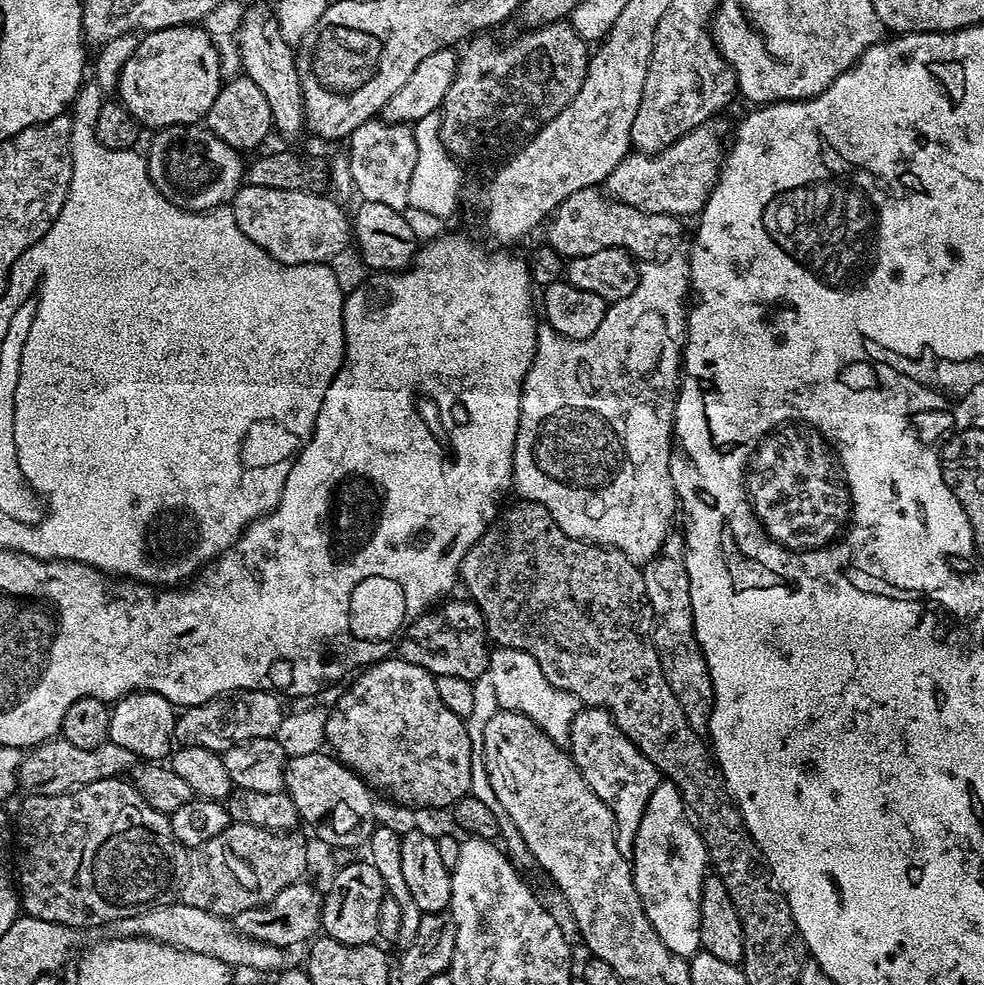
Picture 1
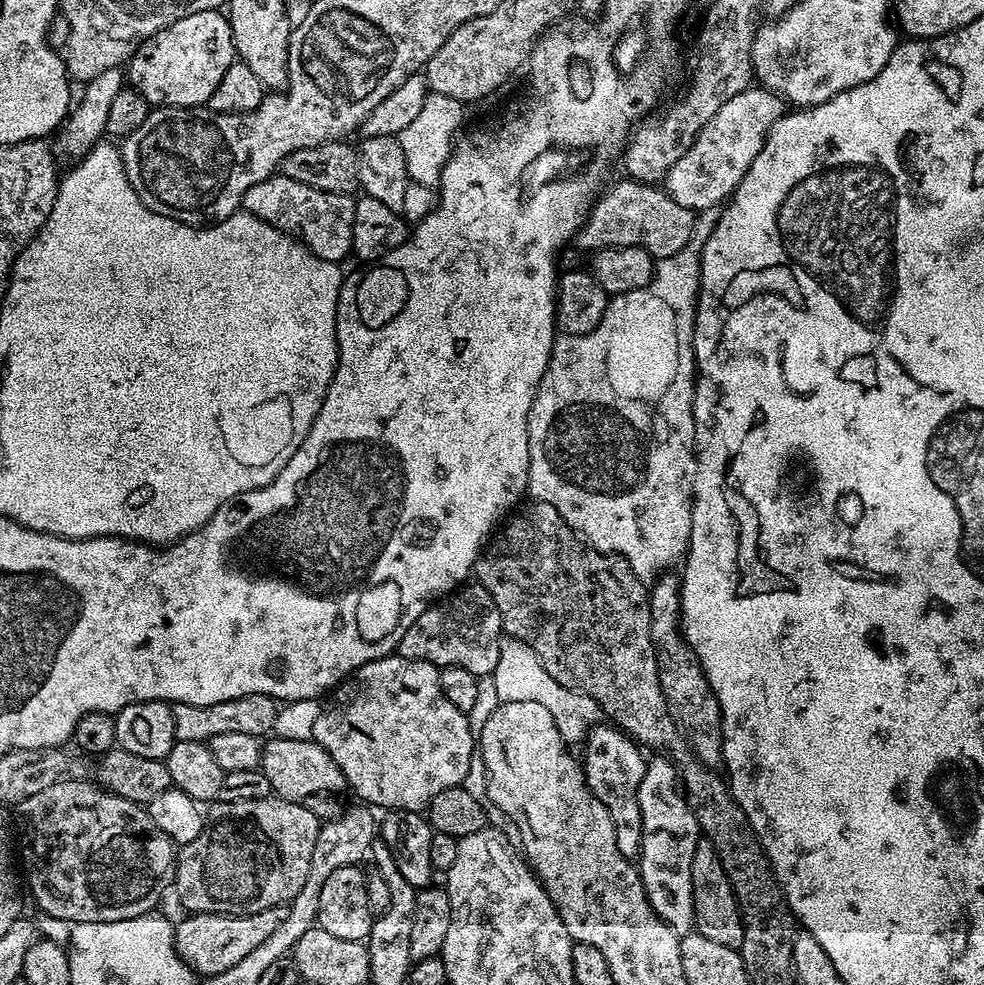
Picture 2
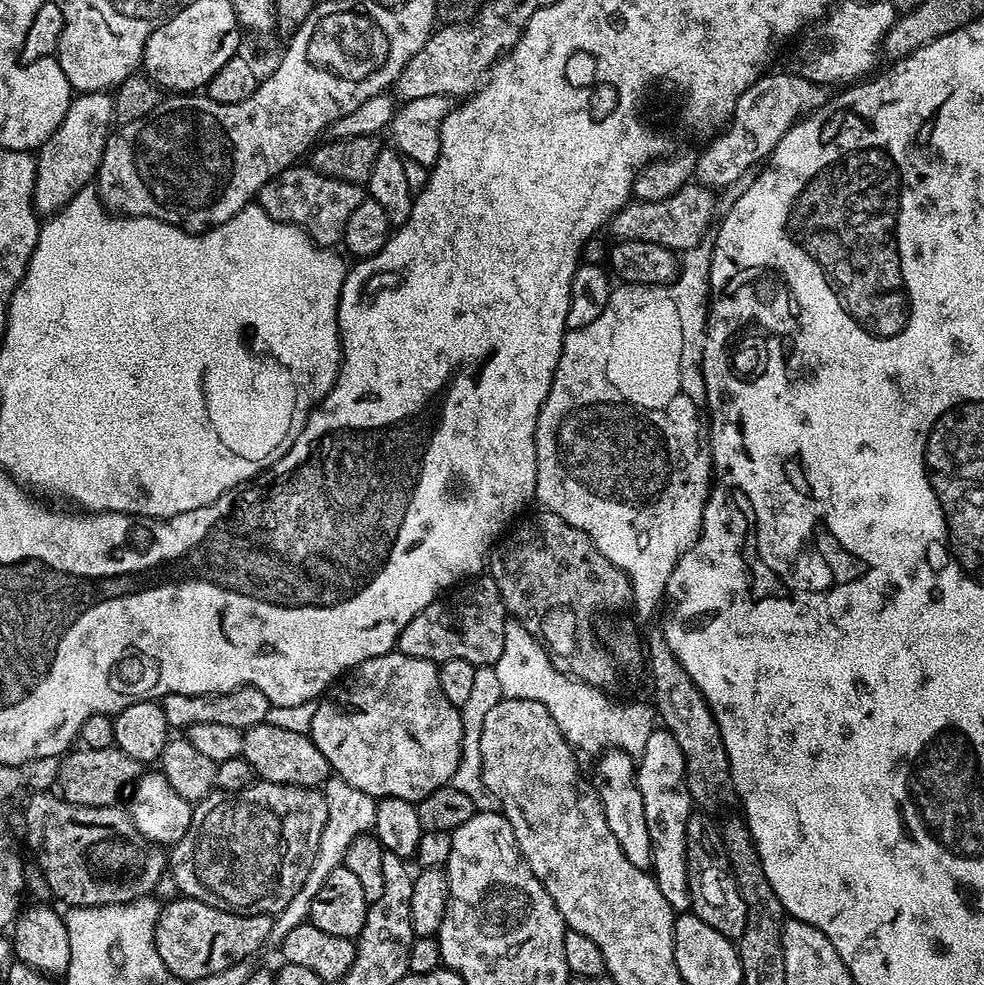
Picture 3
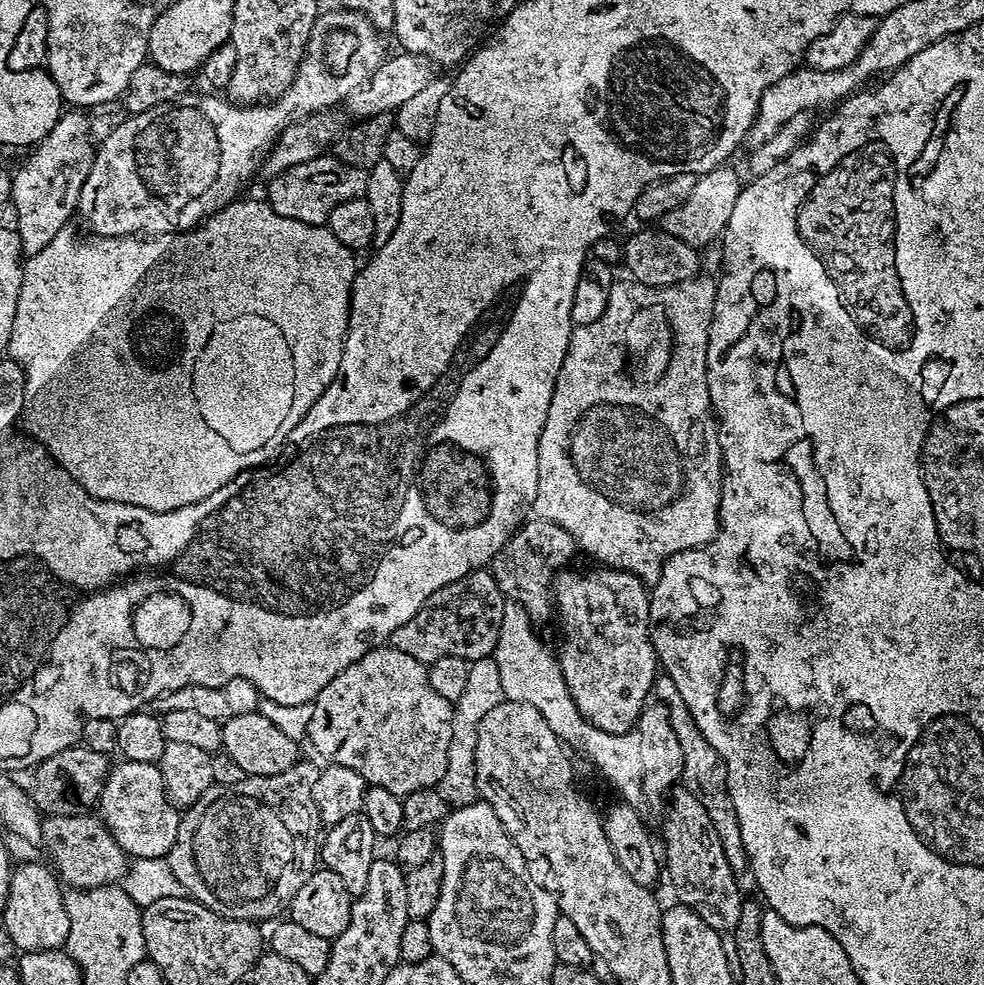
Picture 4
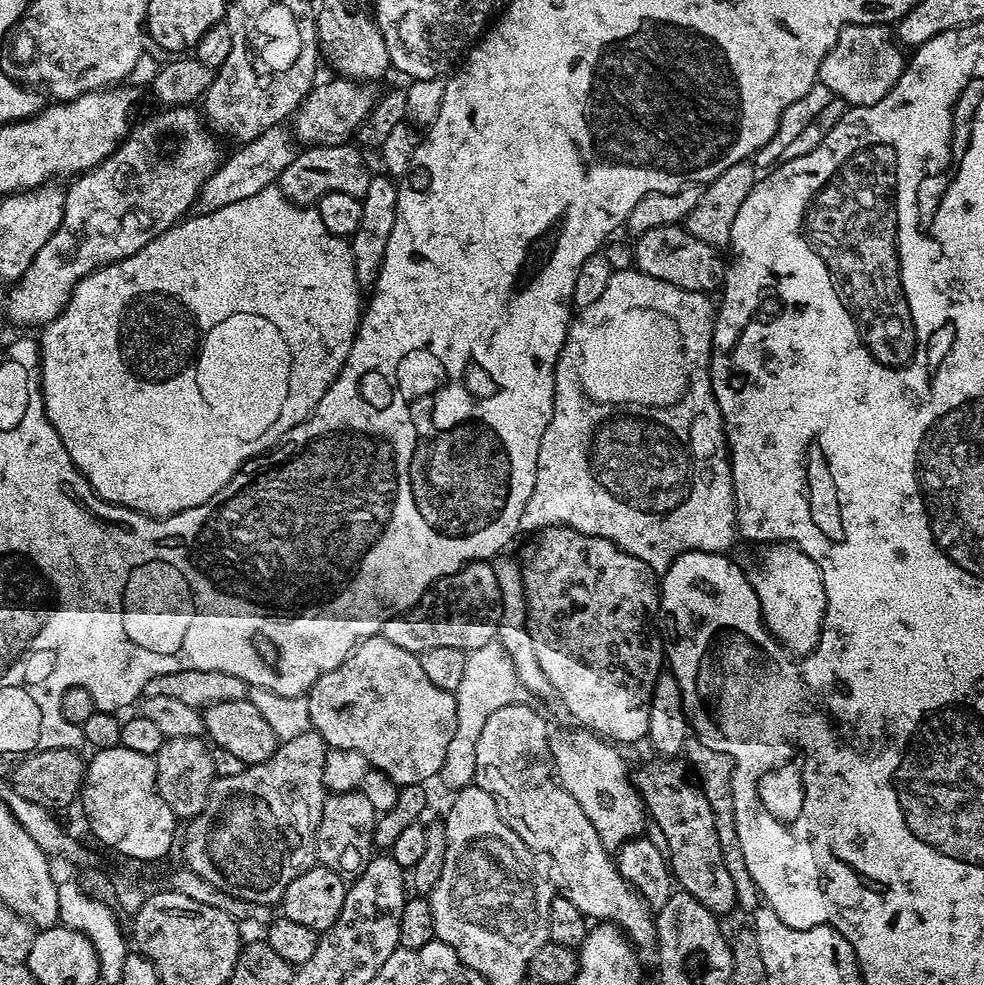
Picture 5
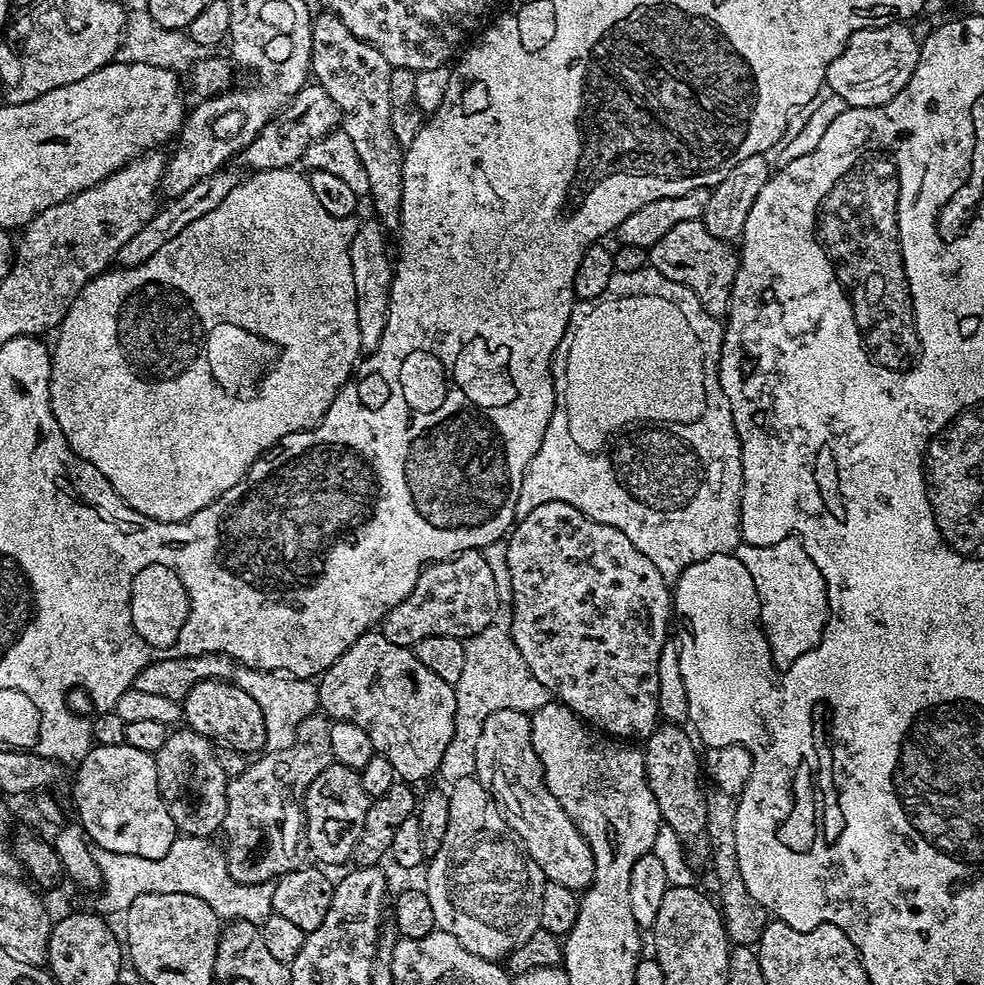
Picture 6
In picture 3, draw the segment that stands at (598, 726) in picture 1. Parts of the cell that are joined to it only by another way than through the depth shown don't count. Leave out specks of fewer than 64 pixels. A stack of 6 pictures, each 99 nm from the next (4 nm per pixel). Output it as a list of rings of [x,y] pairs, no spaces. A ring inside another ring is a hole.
[[[609,750],[597,760],[600,761],[596,764],[596,773],[590,776],[590,780],[606,814],[606,826],[610,826],[610,834],[618,838],[622,854],[626,854],[633,866],[651,869],[650,830],[646,830],[646,810],[642,810],[642,794],[636,785],[637,761],[619,750]]]

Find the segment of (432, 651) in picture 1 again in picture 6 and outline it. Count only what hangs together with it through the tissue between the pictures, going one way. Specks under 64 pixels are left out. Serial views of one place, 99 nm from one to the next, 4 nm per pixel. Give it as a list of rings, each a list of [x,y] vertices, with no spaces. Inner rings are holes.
[[[471,548],[448,560],[436,560],[420,569],[414,590],[384,615],[378,630],[394,646],[412,648],[422,638],[434,634],[450,634],[467,638],[497,623],[496,611],[501,611],[498,586],[494,586],[494,573],[486,563],[483,551]]]

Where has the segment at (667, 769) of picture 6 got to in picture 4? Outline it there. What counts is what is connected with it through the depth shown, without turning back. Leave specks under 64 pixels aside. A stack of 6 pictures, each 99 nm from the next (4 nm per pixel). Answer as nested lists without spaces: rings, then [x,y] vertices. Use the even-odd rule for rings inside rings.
[[[683,786],[671,793],[668,802],[668,813],[664,816],[662,864],[666,869],[666,880],[668,876],[676,891],[675,899],[695,910],[706,926],[721,934],[731,934],[738,926],[745,901],[740,900],[738,878],[732,872],[730,862],[726,862],[726,850],[722,850],[714,822],[710,822],[710,814],[706,814],[702,802]]]

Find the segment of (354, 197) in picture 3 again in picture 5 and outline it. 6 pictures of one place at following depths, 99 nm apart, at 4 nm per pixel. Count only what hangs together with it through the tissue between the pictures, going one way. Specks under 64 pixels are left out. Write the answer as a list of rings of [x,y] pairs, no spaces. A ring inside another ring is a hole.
[[[351,143],[305,147],[297,151],[294,162],[290,162],[286,170],[282,170],[278,187],[289,200],[295,200],[301,206],[311,205],[331,192],[341,192],[362,198],[366,194],[366,186],[370,186],[373,177],[373,173],[368,172],[368,164],[364,161],[363,155],[365,156],[365,153]]]

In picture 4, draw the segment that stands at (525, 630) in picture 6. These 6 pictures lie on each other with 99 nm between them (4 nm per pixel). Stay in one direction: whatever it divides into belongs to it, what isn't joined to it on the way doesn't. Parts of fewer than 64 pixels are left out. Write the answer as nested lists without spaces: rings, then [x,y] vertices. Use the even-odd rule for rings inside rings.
[[[596,567],[600,568],[592,568],[589,572],[565,570],[556,573],[554,612],[558,620],[560,616],[560,628],[564,631],[558,659],[562,678],[581,714],[591,724],[598,726],[598,730],[621,736],[635,729],[637,720],[653,695],[658,675],[656,651],[648,629],[650,592],[644,581],[634,574],[624,572],[621,568]]]

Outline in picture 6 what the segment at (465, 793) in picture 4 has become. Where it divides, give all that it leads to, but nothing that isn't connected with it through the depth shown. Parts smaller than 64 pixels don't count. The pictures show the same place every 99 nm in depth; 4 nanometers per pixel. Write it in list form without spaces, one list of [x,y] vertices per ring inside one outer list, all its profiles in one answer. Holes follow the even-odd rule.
[[[500,626],[482,630],[477,636],[467,637],[464,649],[466,663],[462,669],[462,678],[454,686],[456,689],[456,709],[454,710],[454,734],[450,738],[450,746],[446,746],[446,754],[442,754],[442,762],[438,776],[447,782],[455,782],[462,778],[473,778],[478,762],[478,738],[482,734],[482,726],[486,726],[486,718],[498,710],[516,708],[529,714],[536,712],[550,702],[550,693],[534,674],[530,674],[530,666],[522,654],[518,654],[518,646],[514,646],[511,635]]]

